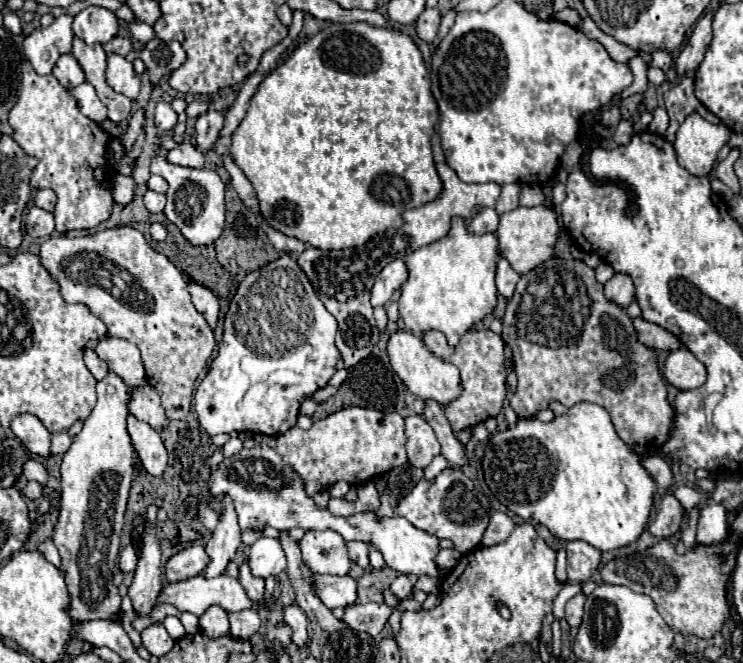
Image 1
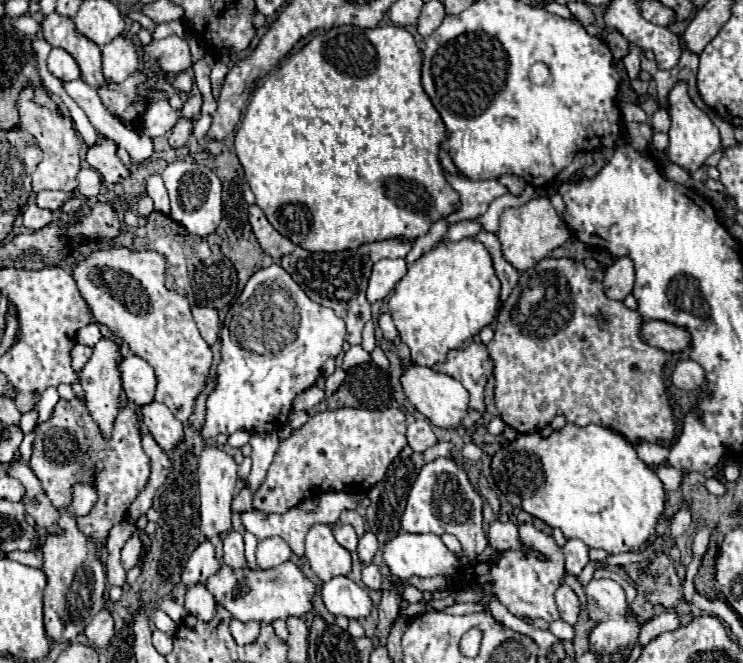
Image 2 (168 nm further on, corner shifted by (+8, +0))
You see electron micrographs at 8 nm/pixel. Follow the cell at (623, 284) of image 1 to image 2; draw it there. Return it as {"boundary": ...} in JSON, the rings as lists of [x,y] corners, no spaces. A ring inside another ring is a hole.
{"boundary":[[[628,257],[616,259],[604,273],[604,293],[608,299],[624,301],[634,285],[634,265]]]}

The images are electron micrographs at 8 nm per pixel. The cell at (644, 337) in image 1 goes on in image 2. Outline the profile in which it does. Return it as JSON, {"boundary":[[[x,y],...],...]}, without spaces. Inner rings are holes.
{"boundary":[[[644,321],[640,327],[640,337],[648,345],[668,353],[680,353],[690,343],[688,331],[684,331],[682,327],[672,327],[664,321]]]}

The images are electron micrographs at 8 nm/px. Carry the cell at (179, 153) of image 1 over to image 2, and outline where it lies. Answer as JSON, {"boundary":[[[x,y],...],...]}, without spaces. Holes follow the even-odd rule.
{"boundary":[[[178,119],[178,123],[174,125],[174,129],[170,133],[170,139],[168,139],[172,149],[180,149],[180,147],[186,145],[186,141],[188,141],[188,137],[192,133],[190,127],[192,127],[192,123],[188,119]]]}

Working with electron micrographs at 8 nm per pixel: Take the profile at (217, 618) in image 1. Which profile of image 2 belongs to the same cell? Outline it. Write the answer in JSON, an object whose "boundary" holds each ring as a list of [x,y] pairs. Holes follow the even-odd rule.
{"boundary":[[[194,585],[186,591],[186,603],[184,603],[188,615],[196,617],[202,623],[208,623],[216,615],[216,599],[204,585]]]}

